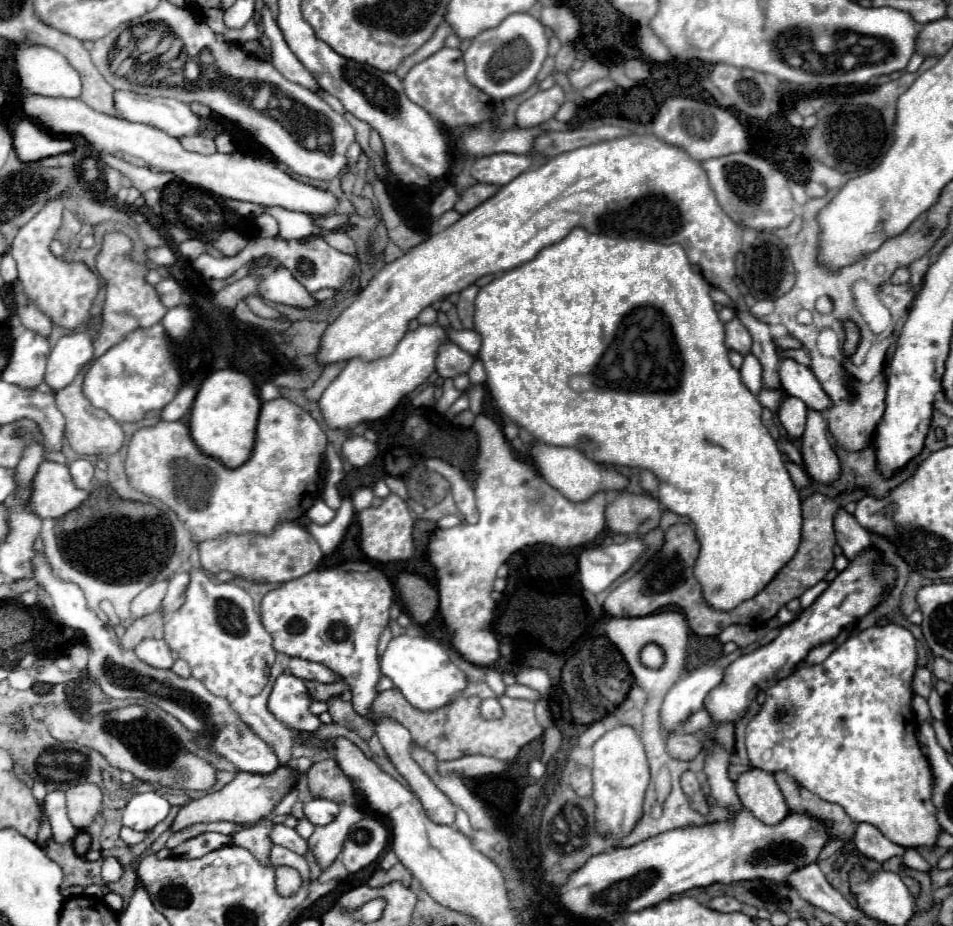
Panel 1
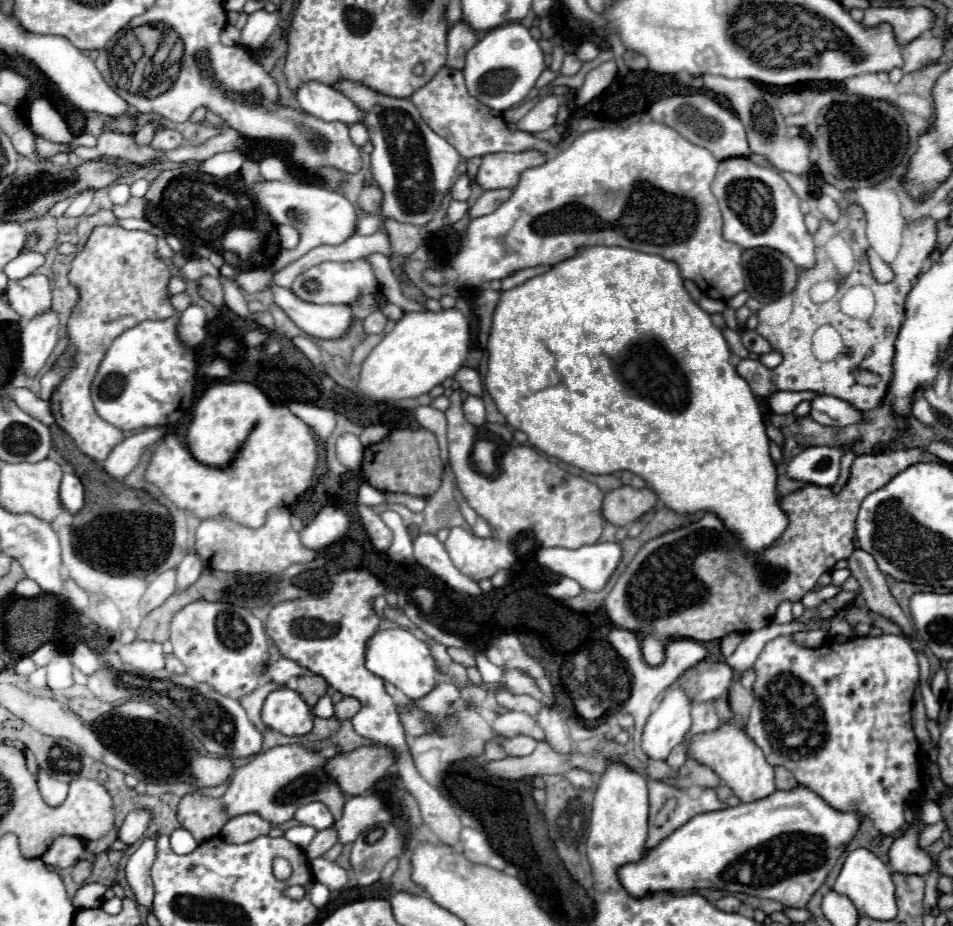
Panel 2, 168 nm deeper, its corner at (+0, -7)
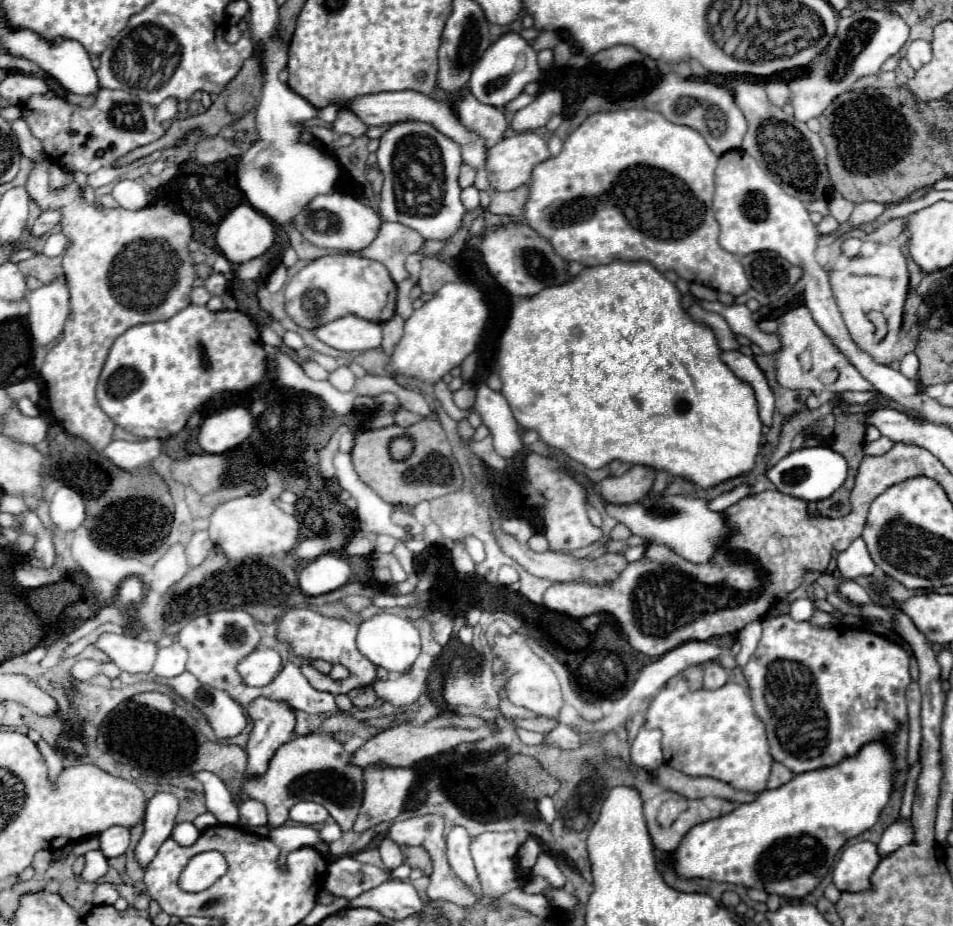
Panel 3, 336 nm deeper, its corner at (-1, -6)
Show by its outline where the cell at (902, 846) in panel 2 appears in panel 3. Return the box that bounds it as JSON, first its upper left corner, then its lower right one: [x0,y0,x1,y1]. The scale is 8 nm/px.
[877,819,913,857]

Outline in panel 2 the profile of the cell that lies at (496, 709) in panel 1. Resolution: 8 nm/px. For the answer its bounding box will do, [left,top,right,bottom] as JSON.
[492,712,544,740]

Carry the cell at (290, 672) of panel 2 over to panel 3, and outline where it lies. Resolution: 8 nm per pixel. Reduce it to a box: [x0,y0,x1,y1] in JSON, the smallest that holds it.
[239,647,281,685]

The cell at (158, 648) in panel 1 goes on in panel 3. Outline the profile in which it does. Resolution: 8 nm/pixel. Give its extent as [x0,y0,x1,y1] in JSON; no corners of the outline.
[93,633,157,675]

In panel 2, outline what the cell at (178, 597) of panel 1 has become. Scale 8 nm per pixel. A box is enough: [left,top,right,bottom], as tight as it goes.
[176,552,204,592]

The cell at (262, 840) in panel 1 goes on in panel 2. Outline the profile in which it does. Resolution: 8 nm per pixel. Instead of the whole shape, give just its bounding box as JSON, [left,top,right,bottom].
[222,814,272,844]

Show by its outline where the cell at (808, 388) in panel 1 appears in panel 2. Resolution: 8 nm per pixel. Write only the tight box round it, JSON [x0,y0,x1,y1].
[810,396,862,426]

